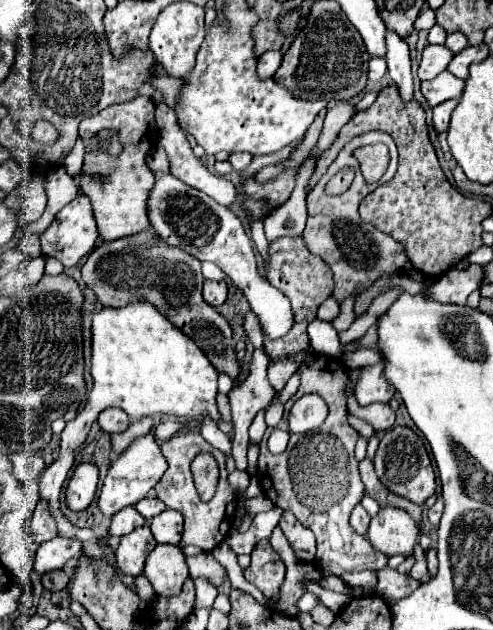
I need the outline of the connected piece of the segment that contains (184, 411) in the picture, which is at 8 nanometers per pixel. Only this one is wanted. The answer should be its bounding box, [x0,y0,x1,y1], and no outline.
[38,302,222,588]

